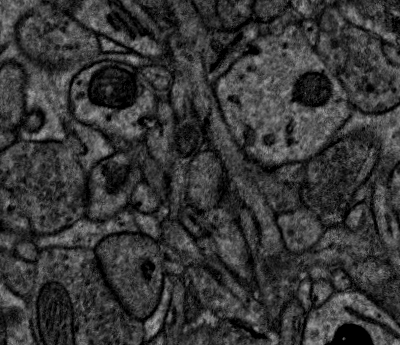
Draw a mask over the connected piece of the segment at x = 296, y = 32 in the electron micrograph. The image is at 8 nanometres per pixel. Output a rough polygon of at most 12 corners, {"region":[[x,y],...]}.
{"region":[[299,19],[213,85],[246,157],[307,162],[350,117]]}

